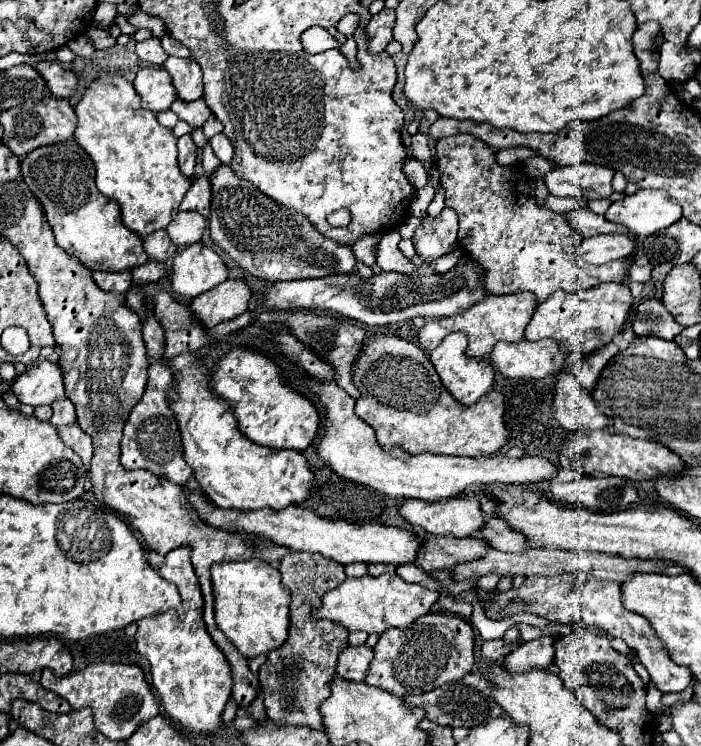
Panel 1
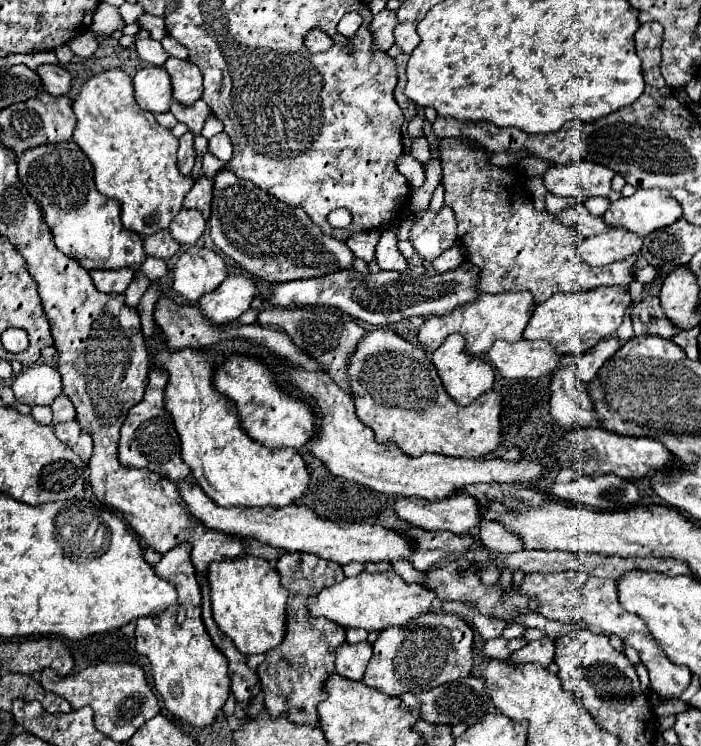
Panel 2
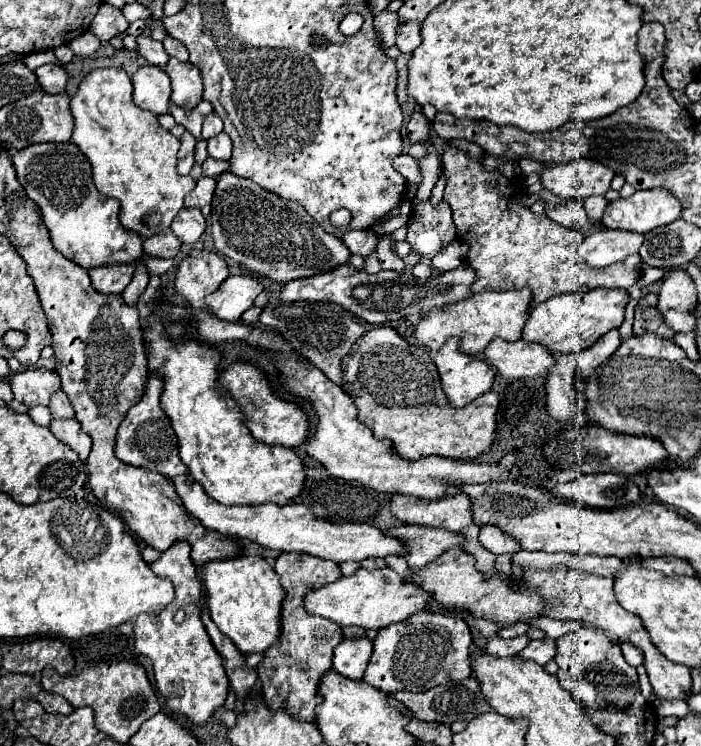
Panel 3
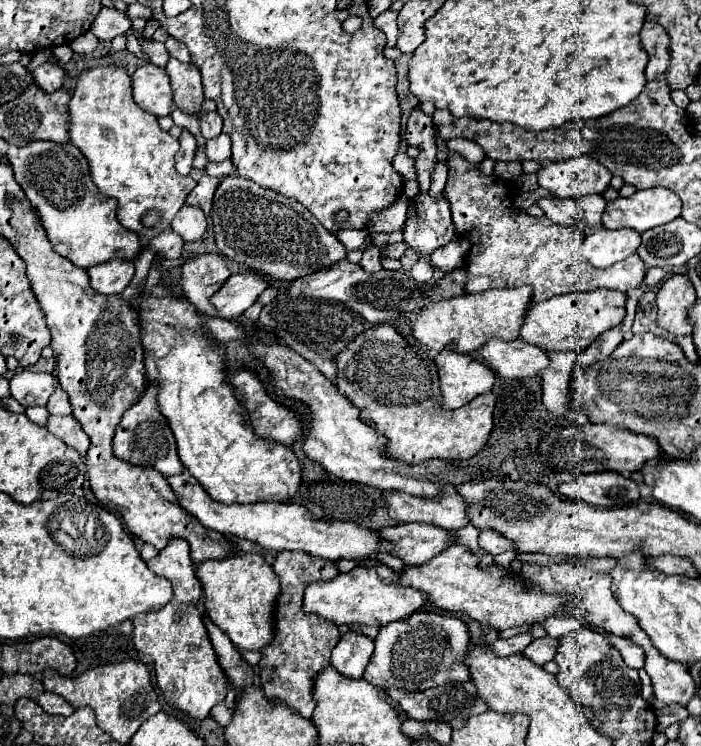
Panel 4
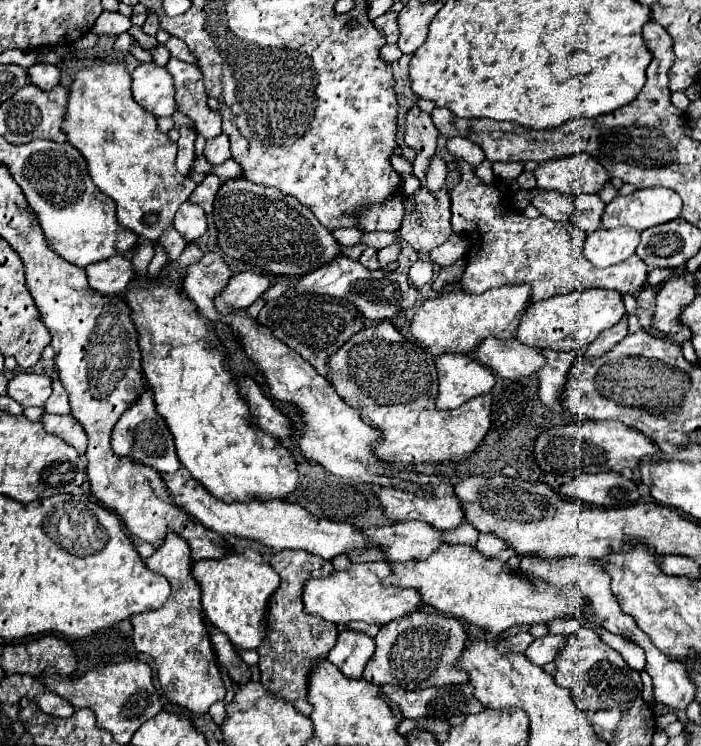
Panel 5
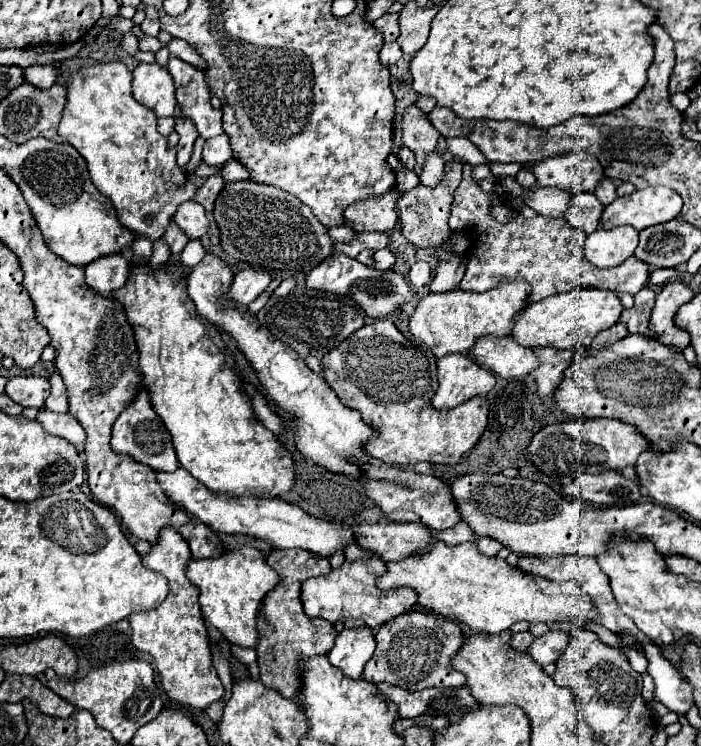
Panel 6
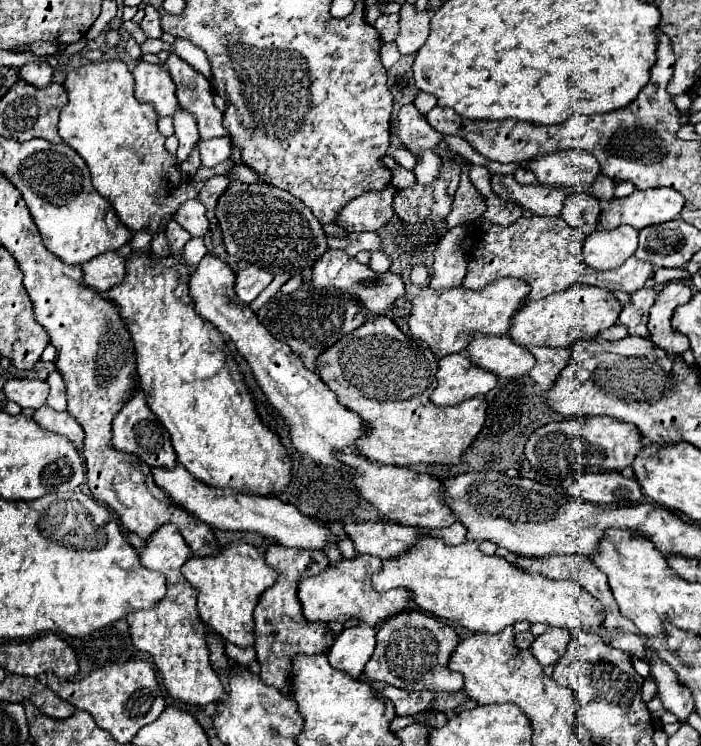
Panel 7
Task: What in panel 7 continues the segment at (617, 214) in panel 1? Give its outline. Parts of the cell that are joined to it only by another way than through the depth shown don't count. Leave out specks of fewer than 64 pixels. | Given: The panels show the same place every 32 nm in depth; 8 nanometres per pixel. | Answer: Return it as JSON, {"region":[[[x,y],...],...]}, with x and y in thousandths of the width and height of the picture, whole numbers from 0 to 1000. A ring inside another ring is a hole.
{"region":[[[959,252],[907,255],[893,265],[876,265],[856,287],[856,303],[876,308],[896,300],[916,308],[930,300],[944,300],[970,290],[976,265]]]}

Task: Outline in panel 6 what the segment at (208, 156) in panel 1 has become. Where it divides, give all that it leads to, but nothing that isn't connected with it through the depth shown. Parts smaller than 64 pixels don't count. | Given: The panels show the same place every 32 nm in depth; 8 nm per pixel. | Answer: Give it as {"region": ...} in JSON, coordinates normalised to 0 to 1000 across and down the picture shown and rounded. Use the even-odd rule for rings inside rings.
{"region":[[[328,213],[315,225],[312,233],[324,244],[351,241],[357,243],[357,235],[354,228],[345,223],[338,214]]]}

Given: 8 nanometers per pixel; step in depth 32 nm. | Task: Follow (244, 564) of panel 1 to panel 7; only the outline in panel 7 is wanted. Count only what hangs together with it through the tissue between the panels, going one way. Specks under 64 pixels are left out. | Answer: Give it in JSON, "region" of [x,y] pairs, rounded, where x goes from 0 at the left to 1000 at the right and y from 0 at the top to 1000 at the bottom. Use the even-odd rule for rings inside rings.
{"region":[[[340,729],[320,735],[311,745],[274,745],[260,759],[260,769],[282,791],[282,823],[288,834],[305,842],[322,861],[342,869],[362,866],[362,815],[368,812],[374,794],[379,794],[397,775],[391,761],[379,756],[377,745],[357,729]]]}

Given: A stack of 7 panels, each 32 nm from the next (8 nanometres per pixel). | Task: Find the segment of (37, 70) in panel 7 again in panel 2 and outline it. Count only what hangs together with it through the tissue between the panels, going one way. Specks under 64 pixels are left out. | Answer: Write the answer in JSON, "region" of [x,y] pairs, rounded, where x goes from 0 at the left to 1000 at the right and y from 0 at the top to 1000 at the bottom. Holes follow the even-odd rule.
{"region":[[[60,86],[51,91],[51,97],[60,102],[66,123],[71,123],[74,129],[97,129],[106,105],[94,91],[88,91],[86,86]]]}

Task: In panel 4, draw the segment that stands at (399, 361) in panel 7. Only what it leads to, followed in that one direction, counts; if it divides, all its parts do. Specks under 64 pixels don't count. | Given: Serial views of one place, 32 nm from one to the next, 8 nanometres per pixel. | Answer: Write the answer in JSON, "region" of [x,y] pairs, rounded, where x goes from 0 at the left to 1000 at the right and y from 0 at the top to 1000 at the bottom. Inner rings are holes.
{"region":[[[556,434],[519,442],[482,477],[482,523],[514,550],[514,563],[553,590],[551,609],[573,619],[676,614],[696,598],[705,574],[708,531],[688,528],[662,547],[633,550],[619,483],[599,464],[585,464]]]}

